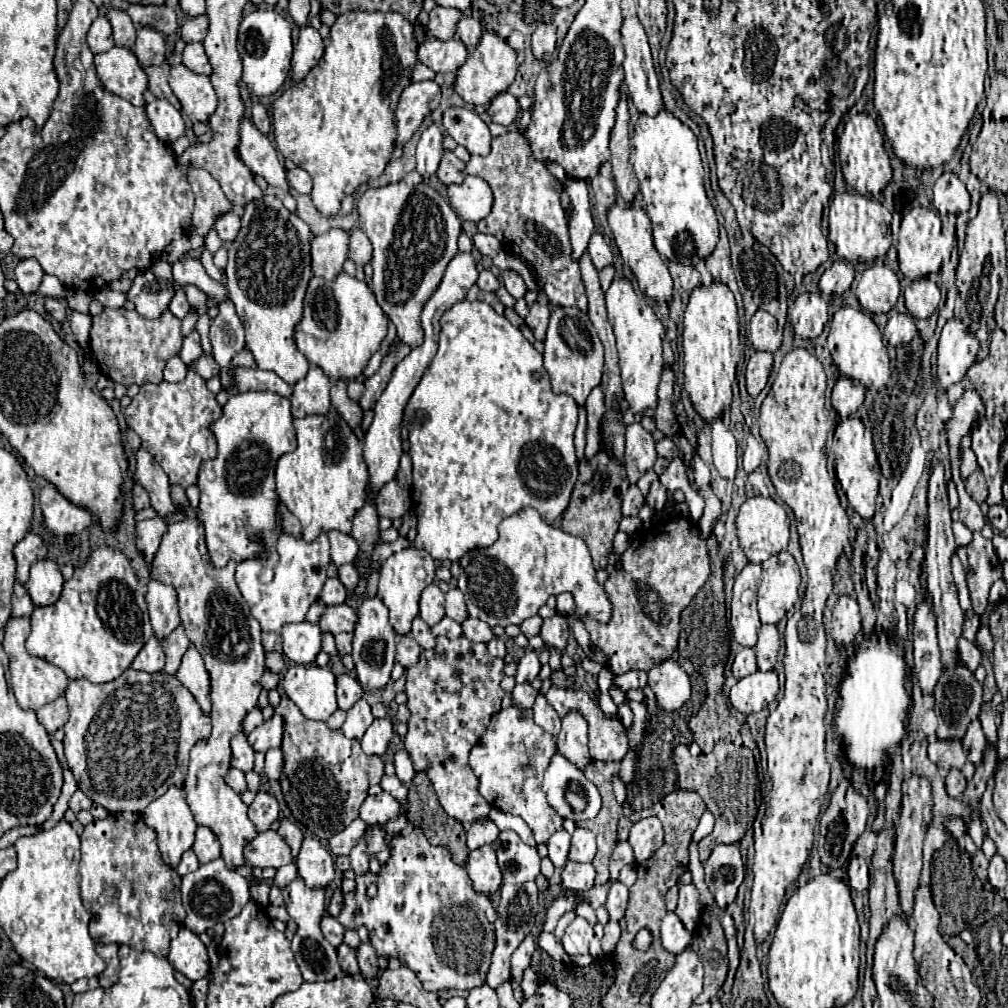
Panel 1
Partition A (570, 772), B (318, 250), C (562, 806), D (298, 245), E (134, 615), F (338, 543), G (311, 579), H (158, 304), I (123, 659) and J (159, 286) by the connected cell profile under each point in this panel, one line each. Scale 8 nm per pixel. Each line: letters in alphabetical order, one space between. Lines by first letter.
A C
B
D
E I
F
G
H J

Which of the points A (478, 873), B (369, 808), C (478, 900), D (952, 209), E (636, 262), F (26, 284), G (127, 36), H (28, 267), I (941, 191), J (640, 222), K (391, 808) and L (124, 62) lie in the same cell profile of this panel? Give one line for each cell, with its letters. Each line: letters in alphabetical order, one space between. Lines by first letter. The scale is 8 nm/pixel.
A
B K
C
D I
E J
F H
G
L

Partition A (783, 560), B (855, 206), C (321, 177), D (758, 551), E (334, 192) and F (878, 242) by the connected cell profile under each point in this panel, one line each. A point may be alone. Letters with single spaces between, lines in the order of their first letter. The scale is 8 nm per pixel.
A
B F
C E
D

